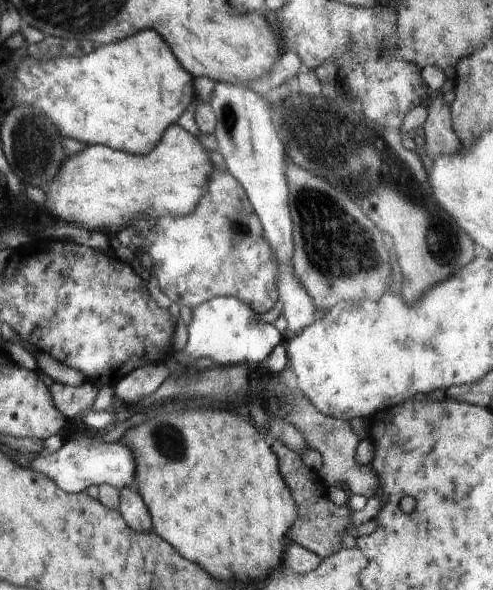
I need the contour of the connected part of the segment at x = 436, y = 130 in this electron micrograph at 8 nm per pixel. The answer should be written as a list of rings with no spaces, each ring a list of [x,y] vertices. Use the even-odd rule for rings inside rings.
[[[439,89],[436,91],[430,91],[429,96],[435,93],[440,93],[441,96],[438,99],[434,99],[434,102],[430,104],[428,108],[427,118],[423,128],[425,129],[425,144],[422,147],[422,151],[430,157],[433,161],[442,156],[451,156],[461,151],[461,141],[456,136],[453,130],[450,107],[444,103],[443,95],[445,89]]]

